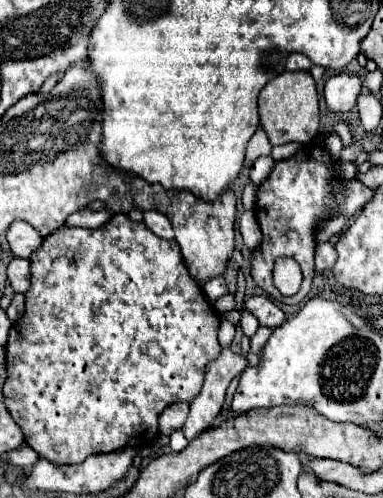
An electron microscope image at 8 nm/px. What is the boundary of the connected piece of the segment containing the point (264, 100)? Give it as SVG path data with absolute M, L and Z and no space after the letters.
M283 71L271 79L259 93L261 127L265 129L271 145L285 145L291 141L309 143L319 129L319 101L315 79L309 71Z

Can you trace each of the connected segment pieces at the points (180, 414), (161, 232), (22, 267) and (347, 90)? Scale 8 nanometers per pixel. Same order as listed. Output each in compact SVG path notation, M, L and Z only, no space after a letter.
M171 403L159 417L159 433L171 435L173 431L181 429L187 413L189 413L189 403Z
M147 211L145 213L145 219L143 223L161 239L167 239L167 241L173 241L175 235L173 235L173 227L171 227L171 221L163 215L163 213L155 213L155 211Z
M13 257L7 265L7 277L9 277L15 293L27 293L27 289L31 285L31 261Z
M337 73L331 75L325 83L323 97L333 113L347 113L355 107L357 97L361 93L361 79L353 77L349 73Z

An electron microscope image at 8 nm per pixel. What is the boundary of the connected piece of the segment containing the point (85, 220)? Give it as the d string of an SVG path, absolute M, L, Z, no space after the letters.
M81 209L81 211L73 213L73 215L69 215L69 217L67 217L67 221L65 221L65 225L67 225L67 227L85 227L85 229L97 229L97 227L105 225L105 223L109 221L109 217L111 217L111 215L107 213L107 209L103 209L103 211Z

